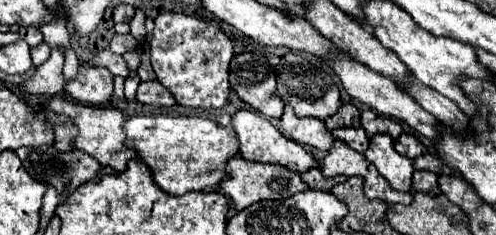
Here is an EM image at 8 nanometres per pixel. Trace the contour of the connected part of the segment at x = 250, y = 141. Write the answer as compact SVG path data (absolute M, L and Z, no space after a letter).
M240 109L232 115L232 125L234 135L238 139L238 153L248 159L248 161L264 161L264 163L278 163L282 167L288 167L290 171L296 173L304 173L312 167L320 167L314 157L298 143L294 143L292 139L286 139L264 115L258 115L256 111L248 111L248 109Z

